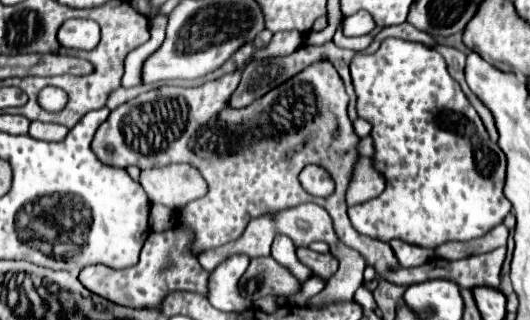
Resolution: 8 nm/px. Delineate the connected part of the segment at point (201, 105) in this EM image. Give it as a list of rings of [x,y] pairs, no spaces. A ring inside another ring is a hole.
[[[316,61],[294,75],[290,81],[278,85],[276,89],[254,101],[254,105],[232,109],[226,105],[226,101],[238,87],[240,75],[242,67],[200,87],[184,89],[164,85],[146,91],[132,101],[116,107],[100,125],[91,143],[98,159],[108,165],[136,165],[140,169],[150,169],[170,163],[190,163],[202,171],[202,177],[208,183],[208,193],[202,199],[188,203],[188,207],[180,211],[180,223],[194,229],[196,255],[200,251],[220,247],[228,241],[238,239],[246,223],[254,217],[276,213],[304,201],[314,201],[330,213],[338,239],[348,247],[360,251],[366,263],[372,265],[376,273],[390,283],[408,287],[430,279],[448,279],[466,289],[480,285],[500,285],[500,269],[504,263],[506,247],[484,255],[472,255],[462,261],[444,261],[436,257],[420,267],[404,271],[396,263],[394,251],[388,243],[360,235],[352,227],[346,213],[348,207],[344,195],[350,183],[352,167],[358,159],[358,137],[352,129],[352,121],[346,115],[348,95],[344,91],[344,83],[332,63]],[[228,110],[229,116],[233,112],[233,123],[218,123],[218,115]],[[116,141],[118,151],[114,151]],[[308,163],[324,167],[334,179],[336,189],[328,199],[312,197],[302,189],[298,175]]]

